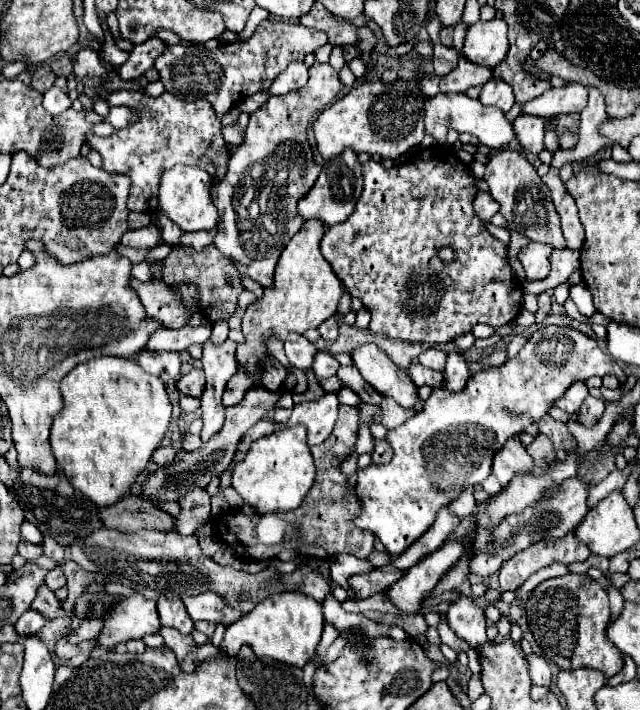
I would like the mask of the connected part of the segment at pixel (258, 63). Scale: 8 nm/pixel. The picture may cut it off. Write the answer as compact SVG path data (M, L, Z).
M265 20L257 26L251 38L223 44L213 50L199 44L167 44L163 54L155 60L155 68L167 92L183 96L185 100L205 98L215 108L215 112L223 116L247 96L267 90L277 78L277 74L283 72L291 60L303 60L325 42L327 36L319 30L295 22Z

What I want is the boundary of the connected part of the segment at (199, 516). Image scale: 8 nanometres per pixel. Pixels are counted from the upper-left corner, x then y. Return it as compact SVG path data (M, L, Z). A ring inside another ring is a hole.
M205 488L187 492L183 498L177 500L177 504L181 506L181 512L173 516L173 532L181 536L195 534L195 530L211 516L211 496Z

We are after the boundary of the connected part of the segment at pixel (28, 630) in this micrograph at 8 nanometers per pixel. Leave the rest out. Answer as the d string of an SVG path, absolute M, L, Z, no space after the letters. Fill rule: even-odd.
M27 610L27 612L17 620L15 630L17 630L17 634L19 634L21 638L25 638L25 636L33 636L33 634L37 634L37 632L45 626L45 622L47 622L47 620L43 620L37 612Z

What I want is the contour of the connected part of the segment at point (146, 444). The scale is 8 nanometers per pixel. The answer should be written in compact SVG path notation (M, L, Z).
M101 356L75 366L61 380L63 412L53 418L51 426L51 450L65 472L67 480L83 492L97 506L113 506L119 502L137 476L145 470L153 450L161 446L161 440L171 422L171 402L161 378L147 374L135 360L119 360L113 356Z

